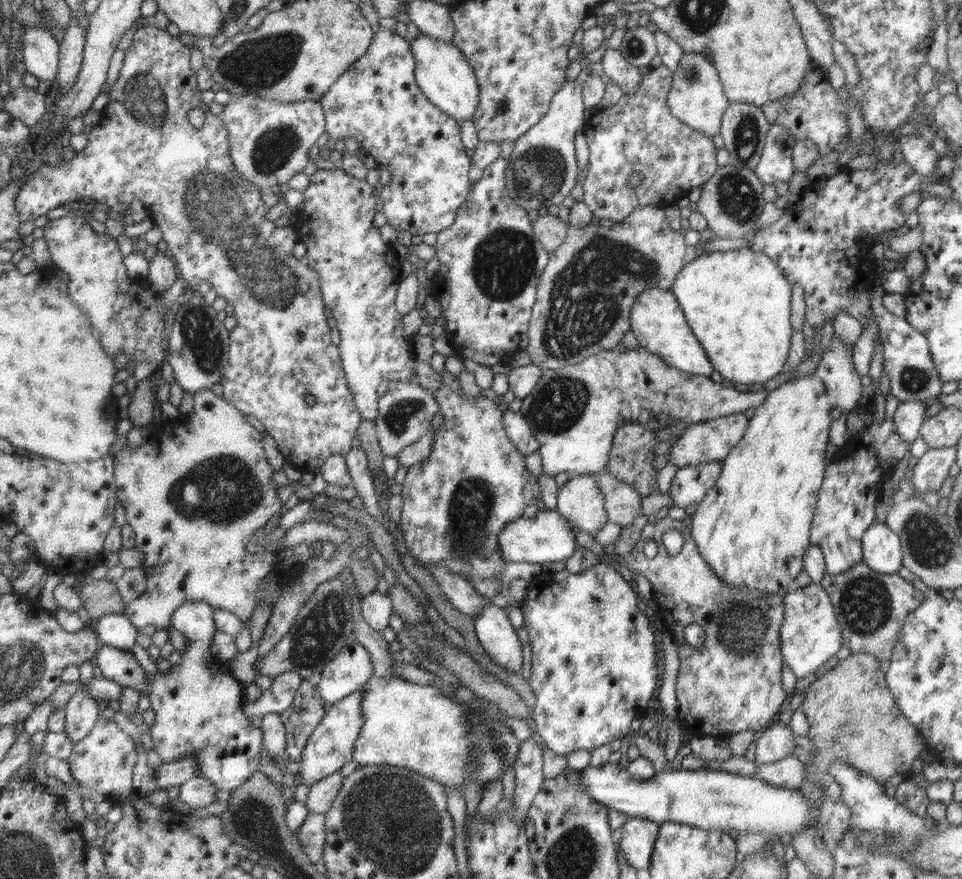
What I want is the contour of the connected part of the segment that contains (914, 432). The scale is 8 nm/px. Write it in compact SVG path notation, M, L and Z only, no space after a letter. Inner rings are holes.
M923 401L900 402L893 416L897 434L902 440L912 442L919 437L919 430L925 421L927 406Z

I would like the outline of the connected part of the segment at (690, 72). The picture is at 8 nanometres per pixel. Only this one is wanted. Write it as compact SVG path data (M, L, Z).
M684 53L679 60L679 67L672 74L672 79L672 88L668 94L668 107L672 115L708 137L717 136L724 112L730 103L724 95L716 67L700 53Z

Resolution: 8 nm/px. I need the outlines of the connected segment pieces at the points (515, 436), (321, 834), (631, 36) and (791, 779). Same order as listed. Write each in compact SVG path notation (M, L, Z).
M508 409L503 412L502 424L507 432L508 438L512 444L525 455L536 452L540 443L532 434L530 425L526 422L521 411L511 411Z
M309 812L297 833L296 838L308 855L308 863L317 863L326 844L325 815Z
M646 27L627 29L619 51L634 66L650 66L652 58L657 55L654 33Z
M794 754L782 760L770 763L757 762L757 773L754 777L765 783L787 789L798 789L805 782L805 766Z

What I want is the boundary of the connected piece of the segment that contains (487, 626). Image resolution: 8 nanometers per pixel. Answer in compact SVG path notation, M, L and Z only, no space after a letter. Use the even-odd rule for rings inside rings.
M486 606L476 616L474 631L493 662L513 673L521 673L522 645L504 609Z

